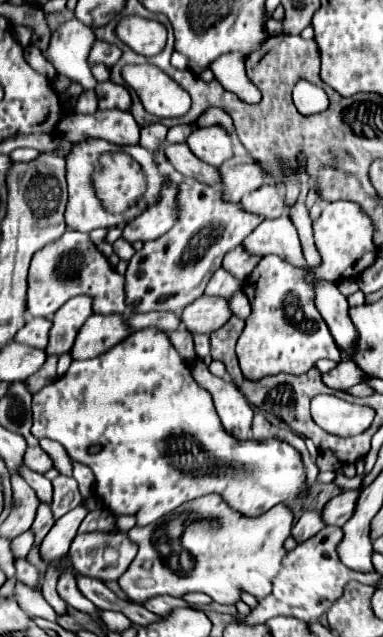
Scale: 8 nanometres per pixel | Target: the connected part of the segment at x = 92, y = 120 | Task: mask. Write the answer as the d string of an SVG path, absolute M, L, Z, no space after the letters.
M97 110L95 114L77 114L67 112L57 124L57 132L69 140L77 142L81 136L97 136L111 144L137 144L139 142L139 124L125 110Z

